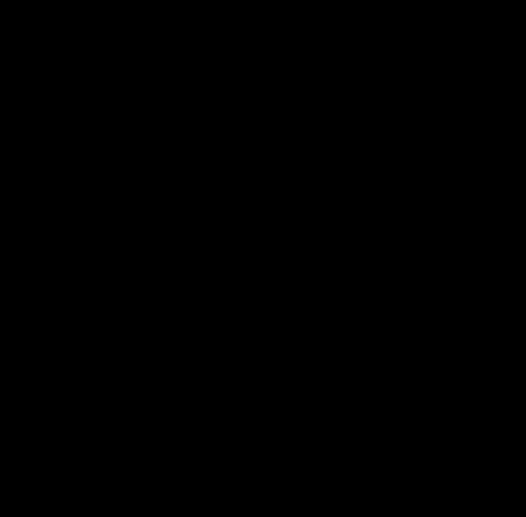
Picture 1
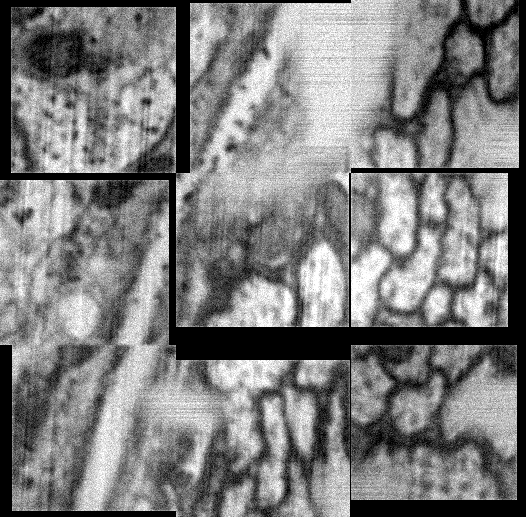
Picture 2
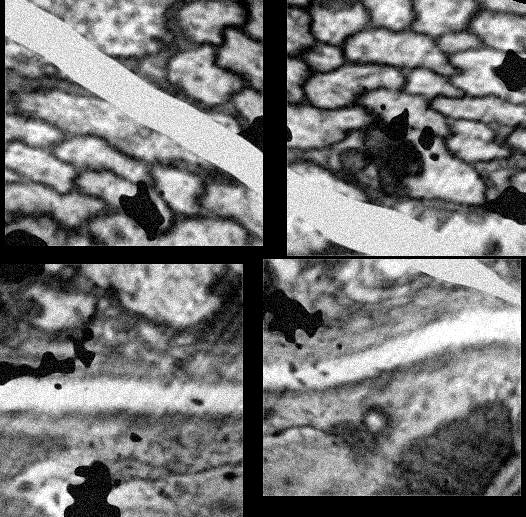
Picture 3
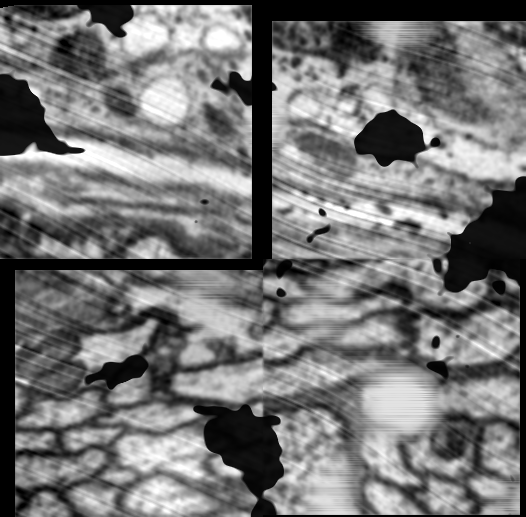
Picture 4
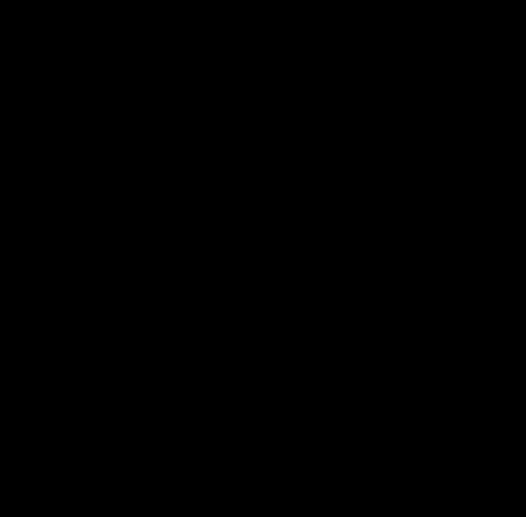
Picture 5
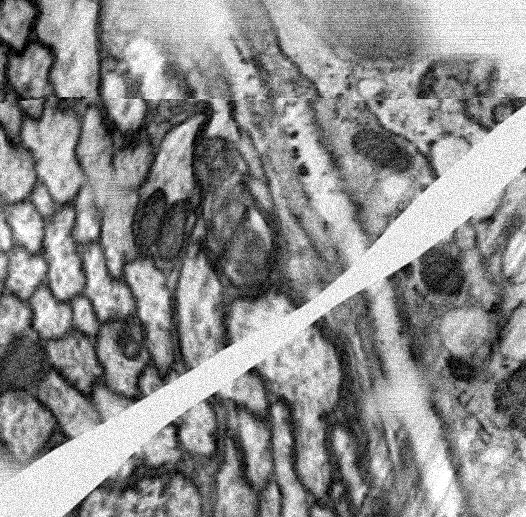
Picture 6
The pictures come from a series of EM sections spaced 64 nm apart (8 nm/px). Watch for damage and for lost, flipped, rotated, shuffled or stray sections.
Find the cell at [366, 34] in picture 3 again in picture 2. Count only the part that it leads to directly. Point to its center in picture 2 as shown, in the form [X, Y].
[458, 265]

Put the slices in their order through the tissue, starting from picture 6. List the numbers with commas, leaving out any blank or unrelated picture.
6, 4, 2, 3

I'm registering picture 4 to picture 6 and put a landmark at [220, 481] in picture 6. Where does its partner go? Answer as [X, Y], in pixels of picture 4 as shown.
[324, 381]

